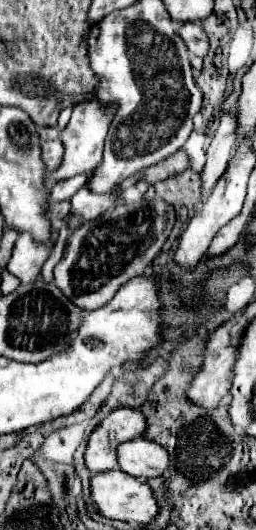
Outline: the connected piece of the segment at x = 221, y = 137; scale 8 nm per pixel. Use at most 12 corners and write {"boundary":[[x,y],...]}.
{"boundary":[[234,111],[220,117],[208,147],[202,199],[212,193],[234,155]]}

